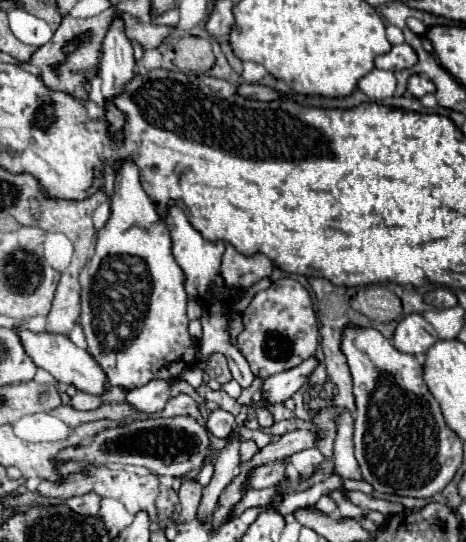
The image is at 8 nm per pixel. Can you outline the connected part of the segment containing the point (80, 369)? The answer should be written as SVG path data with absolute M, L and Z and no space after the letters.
M17 328L19 340L27 352L27 356L43 370L47 370L57 382L63 384L75 384L77 390L89 392L89 394L101 394L105 390L107 376L99 368L99 364L81 348L77 348L67 336L53 334L53 332L31 332L27 328Z

